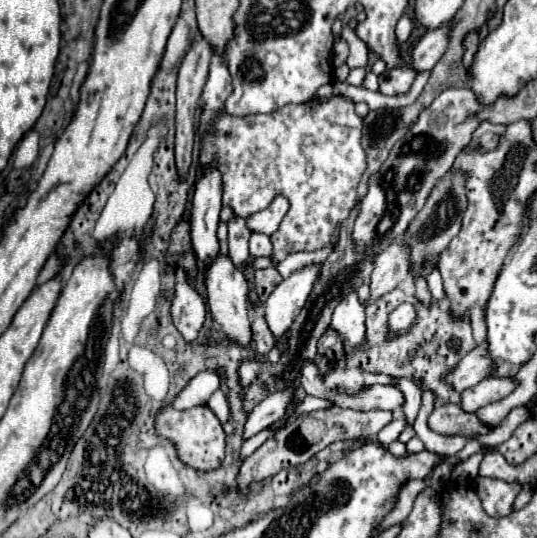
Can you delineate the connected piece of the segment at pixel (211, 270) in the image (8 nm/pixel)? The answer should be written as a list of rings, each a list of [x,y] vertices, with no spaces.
[[[218,253],[208,265],[204,265],[204,283],[206,283],[206,297],[208,297],[208,307],[214,317],[214,321],[222,327],[224,335],[228,339],[234,339],[242,345],[250,345],[250,317],[248,317],[248,285],[244,275],[234,267],[234,263],[228,259],[228,255]]]

